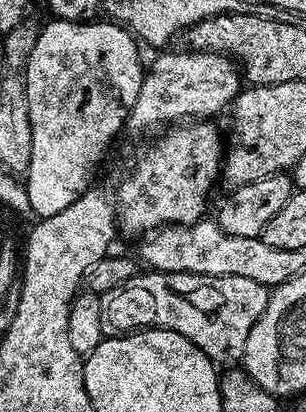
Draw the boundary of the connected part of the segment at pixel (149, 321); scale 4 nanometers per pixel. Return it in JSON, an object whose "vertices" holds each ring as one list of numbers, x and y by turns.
{"vertices":[[141,271,119,287,100,294,103,323,117,335,142,329,170,329,202,349,210,361,237,363,245,356,247,335,263,315,270,286,243,279,243,275,195,275]]}

